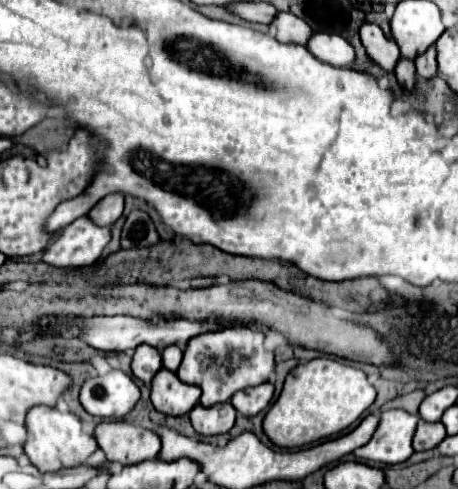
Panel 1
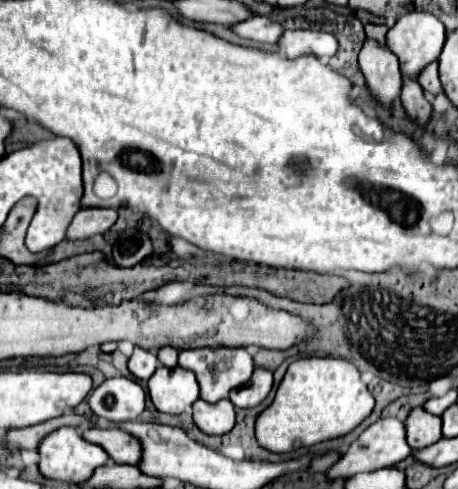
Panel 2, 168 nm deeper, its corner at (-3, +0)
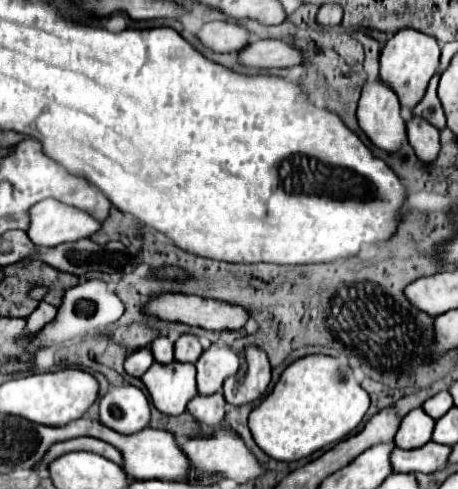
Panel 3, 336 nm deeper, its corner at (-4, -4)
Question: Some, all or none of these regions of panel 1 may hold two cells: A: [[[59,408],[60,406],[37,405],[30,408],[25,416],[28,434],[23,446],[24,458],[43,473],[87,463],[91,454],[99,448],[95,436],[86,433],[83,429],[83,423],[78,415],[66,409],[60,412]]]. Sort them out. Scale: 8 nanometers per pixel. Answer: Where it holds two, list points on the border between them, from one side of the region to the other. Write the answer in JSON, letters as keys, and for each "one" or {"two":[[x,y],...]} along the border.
{"A":"one"}

